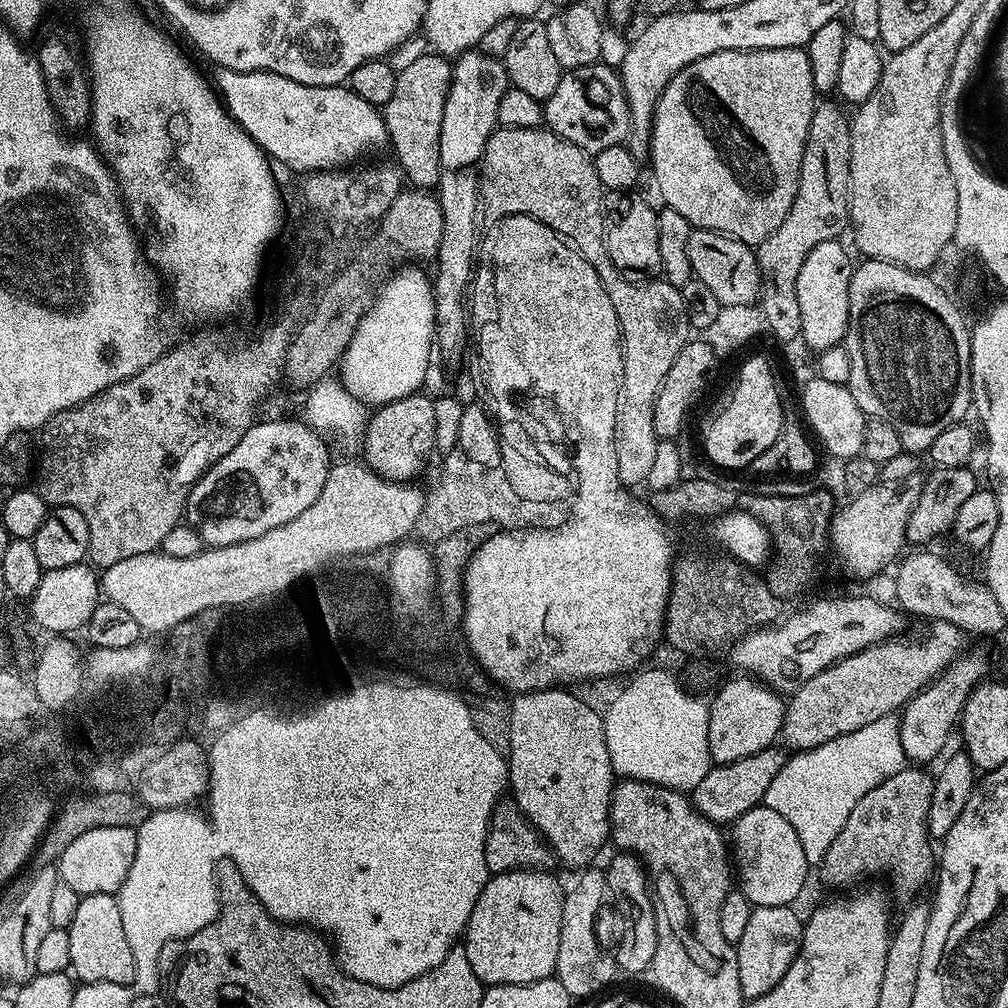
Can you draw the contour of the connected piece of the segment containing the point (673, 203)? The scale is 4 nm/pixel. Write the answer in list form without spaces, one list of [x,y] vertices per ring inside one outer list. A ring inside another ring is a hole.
[[[739,48],[722,50],[706,58],[698,58],[698,62],[686,66],[672,79],[656,104],[656,114],[650,133],[650,156],[652,152],[652,176],[656,179],[656,188],[664,199],[663,203],[678,210],[678,214],[682,214],[682,218],[686,218],[693,229],[705,228],[711,232],[720,232],[724,236],[732,236],[735,240],[741,240],[743,244],[759,246],[767,236],[774,235],[778,226],[782,226],[782,218],[786,218],[790,206],[794,206],[806,134],[810,130],[810,118],[817,103],[818,93],[814,86],[812,67],[804,48],[761,48],[759,51]]]

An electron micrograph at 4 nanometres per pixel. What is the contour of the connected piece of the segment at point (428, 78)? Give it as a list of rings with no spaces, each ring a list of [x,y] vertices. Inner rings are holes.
[[[425,54],[422,58],[410,62],[410,66],[397,71],[394,95],[390,97],[390,102],[384,105],[382,115],[388,131],[391,151],[400,148],[400,153],[395,156],[395,159],[404,156],[402,164],[440,164],[440,160],[428,160],[428,148],[440,148],[440,127],[448,91],[452,86],[452,69],[453,65],[445,57],[439,54]],[[404,124],[424,124],[424,128],[404,128]]]

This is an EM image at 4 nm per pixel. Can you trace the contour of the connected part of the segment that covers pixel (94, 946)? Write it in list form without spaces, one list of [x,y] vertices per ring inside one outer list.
[[[90,894],[75,901],[72,922],[67,929],[68,960],[75,979],[81,985],[97,986],[131,985],[136,979],[134,954],[130,954],[130,942],[126,942],[126,930],[122,930],[120,901],[113,894]]]

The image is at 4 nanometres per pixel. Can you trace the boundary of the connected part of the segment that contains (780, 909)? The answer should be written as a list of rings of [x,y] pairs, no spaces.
[[[782,906],[753,907],[746,922],[740,941],[734,946],[738,958],[738,978],[740,993],[746,998],[765,996],[778,982],[782,982],[782,974],[790,970],[794,958],[800,953],[804,941],[805,921],[800,920],[795,907]]]

